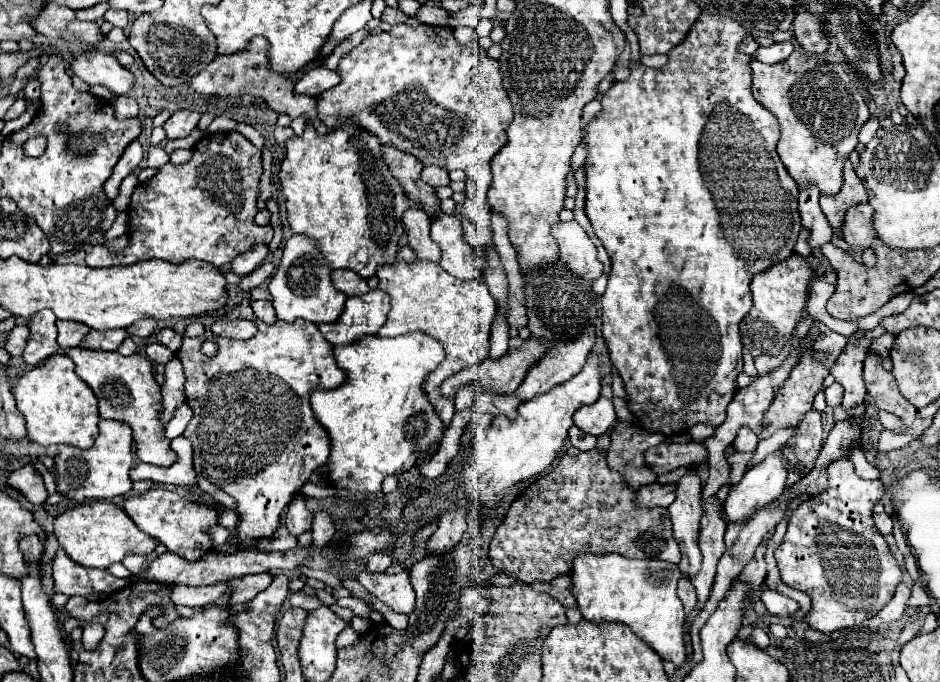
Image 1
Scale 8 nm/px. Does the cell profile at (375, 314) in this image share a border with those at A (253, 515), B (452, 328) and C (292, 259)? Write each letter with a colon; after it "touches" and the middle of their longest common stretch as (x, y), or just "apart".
A: touches (323, 337)
B: touches (389, 307)
C: touches (338, 318)

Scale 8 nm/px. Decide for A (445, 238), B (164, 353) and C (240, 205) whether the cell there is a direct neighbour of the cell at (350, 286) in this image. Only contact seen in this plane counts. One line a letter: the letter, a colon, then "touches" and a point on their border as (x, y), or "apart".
A: apart
B: apart
C: apart

